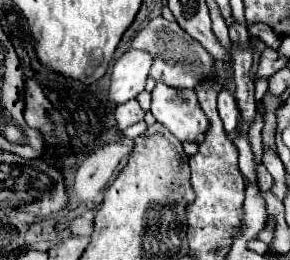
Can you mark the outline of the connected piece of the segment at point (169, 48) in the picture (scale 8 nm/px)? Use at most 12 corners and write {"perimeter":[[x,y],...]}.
{"perimeter":[[151,19],[129,49],[153,55],[149,77],[179,89],[229,83],[175,21]]}

